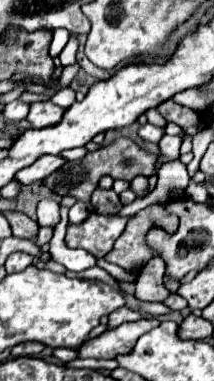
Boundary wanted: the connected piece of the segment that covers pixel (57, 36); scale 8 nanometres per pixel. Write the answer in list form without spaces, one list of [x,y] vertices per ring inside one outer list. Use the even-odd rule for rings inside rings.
[[[64,28],[52,32],[52,44],[50,44],[50,56],[52,58],[56,58],[64,50],[64,46],[68,44],[68,38],[70,38],[70,34]]]

